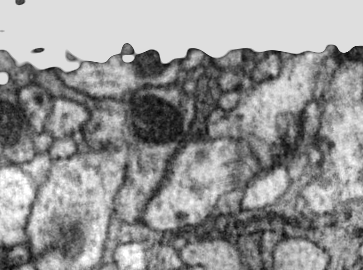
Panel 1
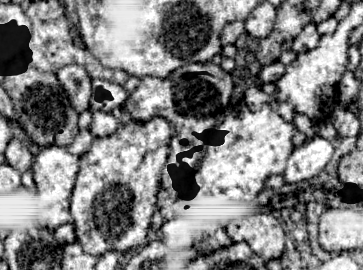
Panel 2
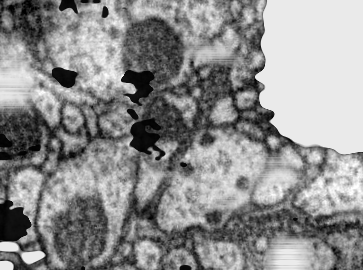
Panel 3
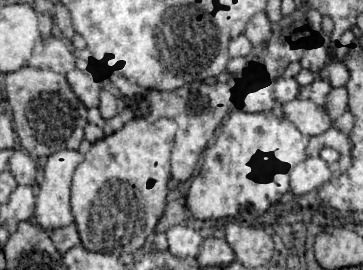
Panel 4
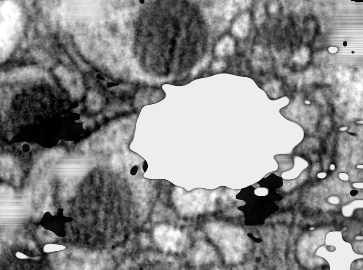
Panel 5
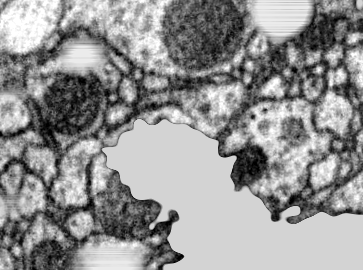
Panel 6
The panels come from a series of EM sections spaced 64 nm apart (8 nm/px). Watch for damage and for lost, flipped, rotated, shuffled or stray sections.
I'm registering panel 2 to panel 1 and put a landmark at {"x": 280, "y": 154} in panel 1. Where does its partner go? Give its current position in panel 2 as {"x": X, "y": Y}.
{"x": 320, "y": 125}

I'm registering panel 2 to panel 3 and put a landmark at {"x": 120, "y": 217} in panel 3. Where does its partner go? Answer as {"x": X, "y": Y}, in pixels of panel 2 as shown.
{"x": 154, "y": 193}

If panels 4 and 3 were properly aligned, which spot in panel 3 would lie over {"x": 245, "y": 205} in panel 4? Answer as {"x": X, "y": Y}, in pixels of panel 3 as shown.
{"x": 214, "y": 216}

